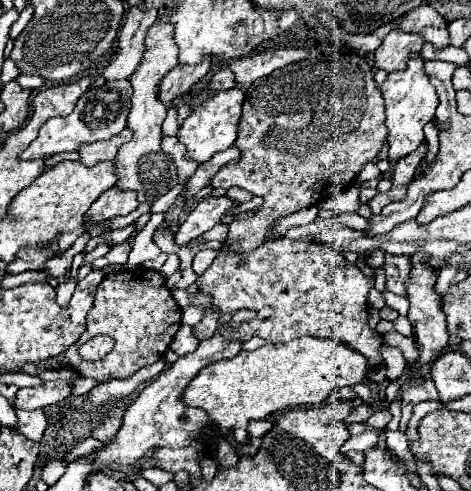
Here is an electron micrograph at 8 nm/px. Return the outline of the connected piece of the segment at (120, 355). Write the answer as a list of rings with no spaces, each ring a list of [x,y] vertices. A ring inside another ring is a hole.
[[[137,268],[127,272],[117,272],[105,276],[95,294],[95,304],[87,314],[87,328],[79,340],[69,348],[65,356],[57,356],[57,360],[49,360],[49,364],[41,364],[41,370],[55,368],[59,362],[73,366],[77,374],[97,378],[105,382],[107,378],[129,378],[139,368],[149,366],[161,358],[177,334],[181,326],[181,308],[173,300],[171,292],[165,286],[165,280],[159,272]],[[96,335],[113,336],[115,348],[97,362],[87,362],[78,356],[78,348]]]

